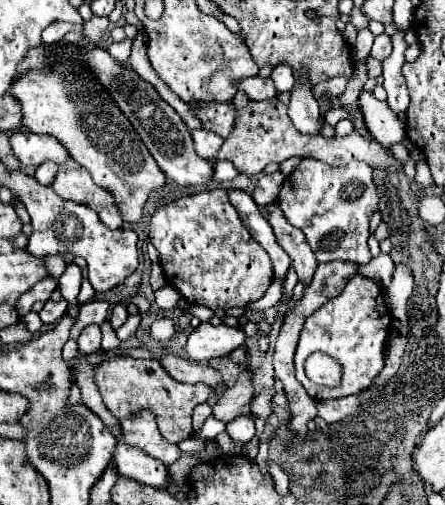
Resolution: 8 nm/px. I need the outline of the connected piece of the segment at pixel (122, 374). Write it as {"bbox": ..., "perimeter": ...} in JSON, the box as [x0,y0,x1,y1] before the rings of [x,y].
{"bbox":[95,357,227,443],"perimeter":[[[115,357],[115,365],[113,365],[113,359],[99,363],[95,367],[95,383],[101,391],[103,403],[119,421],[135,415],[141,409],[153,411],[157,415],[159,433],[169,443],[181,443],[183,439],[187,439],[193,431],[193,427],[191,427],[193,409],[201,403],[207,403],[211,393],[217,391],[217,395],[219,395],[227,389],[225,383],[221,383],[217,387],[207,387],[203,383],[195,383],[195,385],[179,383],[165,373],[165,369],[159,365],[159,361],[133,359],[133,357]]]}

